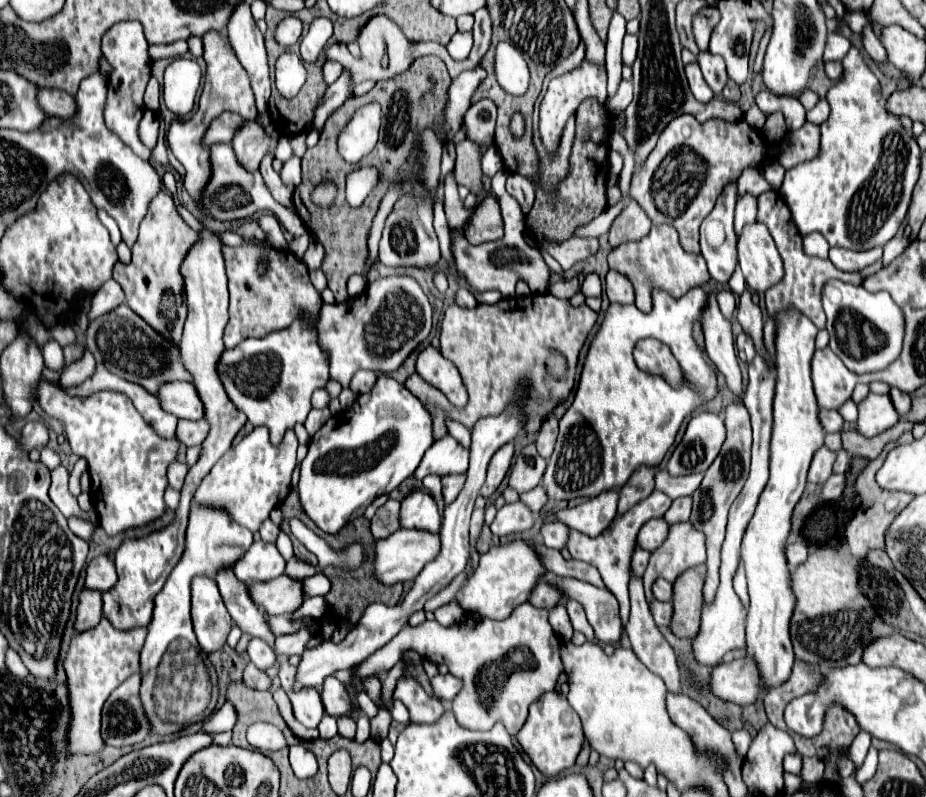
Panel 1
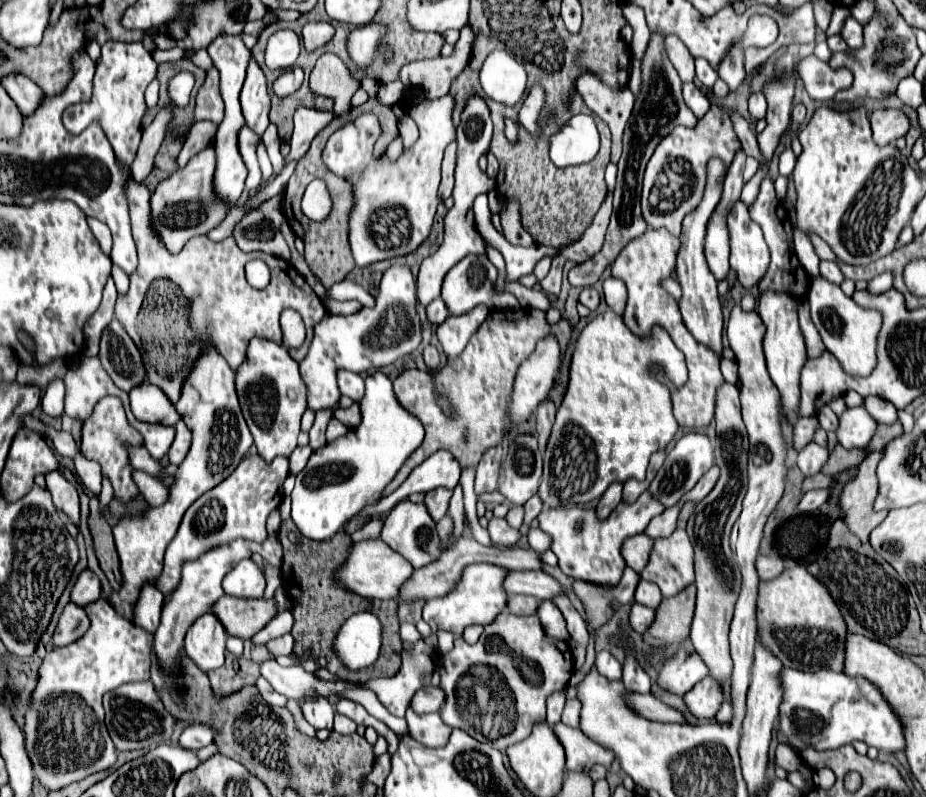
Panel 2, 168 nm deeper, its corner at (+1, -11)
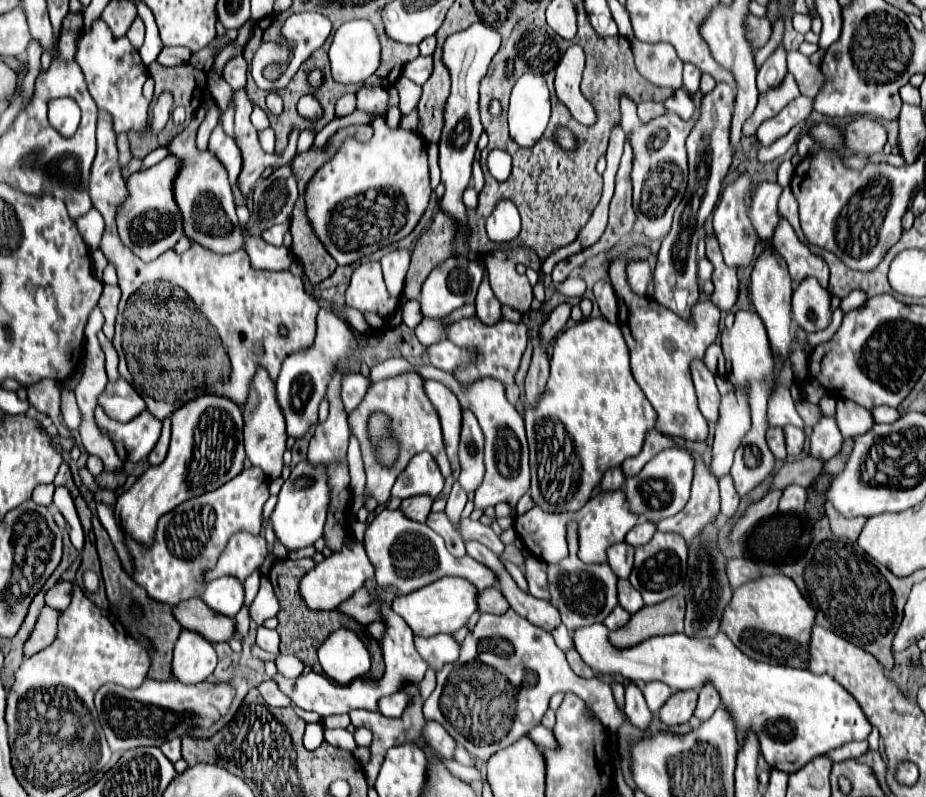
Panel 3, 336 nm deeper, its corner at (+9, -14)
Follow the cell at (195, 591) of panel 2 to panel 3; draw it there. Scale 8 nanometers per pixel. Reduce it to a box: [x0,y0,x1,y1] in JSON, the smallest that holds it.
[203,532,269,582]

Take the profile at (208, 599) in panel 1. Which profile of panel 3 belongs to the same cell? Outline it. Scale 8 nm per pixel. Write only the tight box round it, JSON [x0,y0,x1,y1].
[173,630,217,684]

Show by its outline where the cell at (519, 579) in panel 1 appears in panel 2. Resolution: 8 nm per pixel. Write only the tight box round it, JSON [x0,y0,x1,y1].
[423,565,507,635]

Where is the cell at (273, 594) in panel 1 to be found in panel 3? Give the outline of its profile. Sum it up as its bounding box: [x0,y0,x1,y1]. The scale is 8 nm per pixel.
[173,598,235,642]

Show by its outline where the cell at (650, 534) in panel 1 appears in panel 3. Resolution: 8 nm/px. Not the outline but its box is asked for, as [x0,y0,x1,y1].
[607,542,635,578]

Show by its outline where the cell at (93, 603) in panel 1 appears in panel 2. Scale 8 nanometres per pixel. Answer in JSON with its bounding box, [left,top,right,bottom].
[53,603,89,647]

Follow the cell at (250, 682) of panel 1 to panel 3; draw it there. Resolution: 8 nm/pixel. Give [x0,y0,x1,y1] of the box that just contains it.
[257,680,291,707]

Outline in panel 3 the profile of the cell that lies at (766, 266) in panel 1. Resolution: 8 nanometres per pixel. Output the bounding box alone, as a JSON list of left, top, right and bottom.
[713,174,757,268]

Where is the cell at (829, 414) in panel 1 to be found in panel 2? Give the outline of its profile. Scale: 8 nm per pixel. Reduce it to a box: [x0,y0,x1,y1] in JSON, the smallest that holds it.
[791,417,819,451]

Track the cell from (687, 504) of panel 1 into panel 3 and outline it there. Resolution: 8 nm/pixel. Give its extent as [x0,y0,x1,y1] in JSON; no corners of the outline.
[625,522,657,548]

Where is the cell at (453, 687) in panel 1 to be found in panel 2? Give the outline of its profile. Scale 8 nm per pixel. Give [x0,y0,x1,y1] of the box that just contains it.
[409,685,443,715]

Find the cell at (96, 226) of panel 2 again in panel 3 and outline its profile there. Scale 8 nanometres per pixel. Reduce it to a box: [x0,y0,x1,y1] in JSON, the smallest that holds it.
[77,208,105,252]

